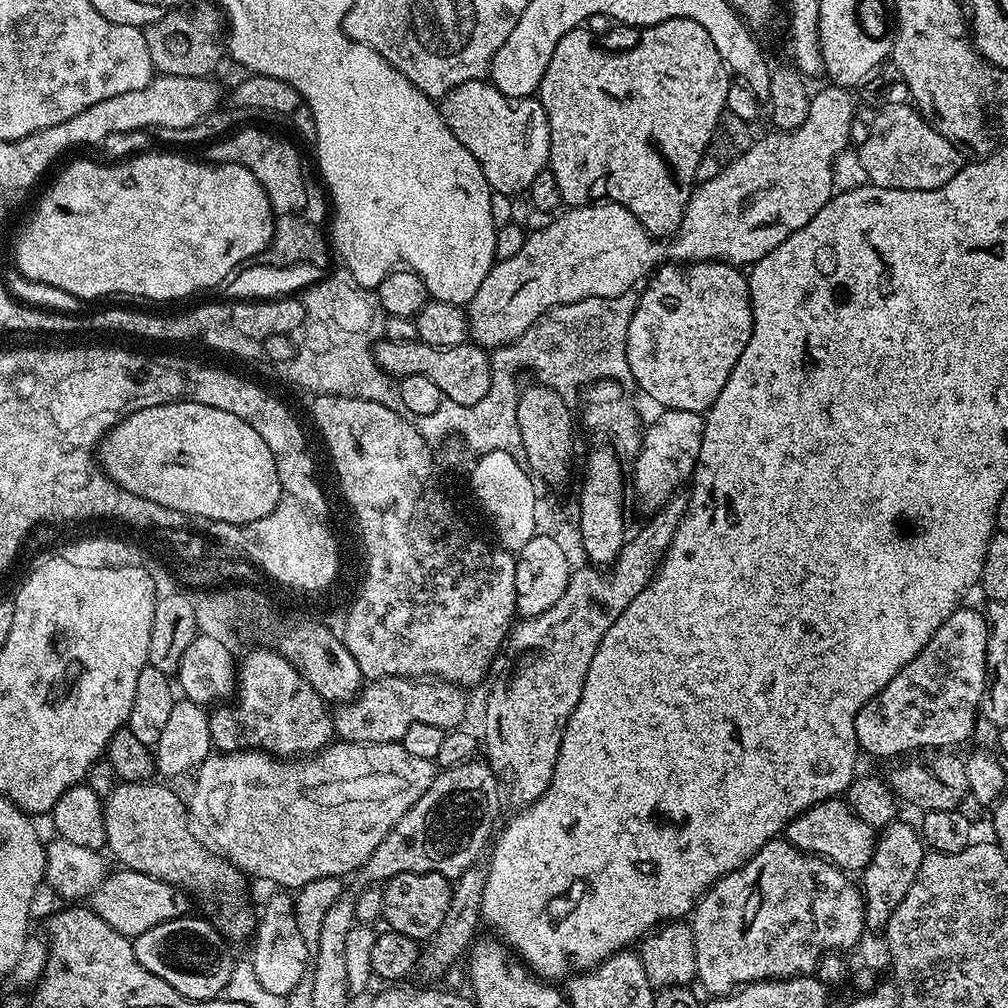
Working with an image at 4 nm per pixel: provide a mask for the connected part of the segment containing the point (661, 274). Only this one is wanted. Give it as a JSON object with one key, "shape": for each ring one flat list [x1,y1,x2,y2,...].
{"shape":[[703,260,697,264,668,262,651,273,643,288,644,293,639,293,636,309,630,318,626,342,626,358,629,359,637,389,660,404,661,409,707,413,714,398,722,394,722,386,726,386,730,370,734,370,738,358,742,358,746,342,750,342,752,300,748,296,747,275,737,265,718,260]]}

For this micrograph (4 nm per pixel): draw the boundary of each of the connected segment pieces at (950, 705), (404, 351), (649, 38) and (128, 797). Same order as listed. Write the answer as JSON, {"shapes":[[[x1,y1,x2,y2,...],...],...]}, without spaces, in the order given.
{"shapes":[[[961,606,934,630,934,638,926,642,924,649,877,696,870,698,862,710,858,710,856,743,859,751,872,756,900,758,921,750,951,749,951,744,962,743,975,730,976,715,979,712,981,715,989,683,987,615,981,609,979,612,976,608]],[[383,339,376,343,376,361,383,372,393,378,422,374,422,378,430,378,430,382,438,385,438,390,446,399,462,406,472,406,485,397,490,389,492,366,489,353,475,342,465,342,458,346,430,346,421,340,398,342,397,340]],[[674,18,639,30,624,26,616,30,620,32,606,33,601,40,586,29,587,27,581,26,570,30,560,39,558,46,554,46,554,58,550,58,550,66,546,66,546,74,542,74,542,82,538,89,538,99,544,108,550,130,548,168,554,174,554,182,558,182,561,201,568,206,604,201,621,204,623,208,630,210,630,214,638,218,638,222,650,236,671,237,680,229,680,223,686,214,686,206,692,197,692,189,697,183,696,171,699,163,702,162,704,152,720,127,721,117,726,112,730,69,718,54,718,50,714,50,710,34,706,34,706,30,690,18]],[[139,780,117,783,103,801,107,851,112,851,125,869,165,880,193,897,209,896,217,900,214,920,220,931,229,941,247,941,258,920,240,897,245,873,198,839,185,801,180,801,178,793,171,792,164,784,152,783]]]}

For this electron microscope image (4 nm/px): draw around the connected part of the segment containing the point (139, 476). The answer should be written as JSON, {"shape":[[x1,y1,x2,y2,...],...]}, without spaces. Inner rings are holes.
{"shape":[[173,399,171,402,165,402,158,406,143,408,134,414,130,414,125,420,118,421,98,445,98,463,119,488,125,488,127,492,134,494,138,498,146,498,150,502,158,502,158,506,169,507,170,510,178,510,186,518,197,516,202,522,211,520,221,520,222,522,236,524,255,522,270,514,278,506,282,495,274,454,270,454,270,446,266,446,262,434,258,434,258,430,254,430,254,426,250,426,245,420,238,418,238,414,227,412,226,410,218,410,214,406,206,406,202,402,194,402,193,400]]}

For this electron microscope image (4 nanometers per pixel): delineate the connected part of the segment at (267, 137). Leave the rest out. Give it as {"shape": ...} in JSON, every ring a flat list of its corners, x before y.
{"shape":[[241,127,231,134,217,139,209,147,213,148,209,150,207,159,218,164,244,164,247,166,250,174,254,174,254,178,258,178,262,190,266,190,266,194,274,206,280,206,280,204,296,204,292,206,302,206,308,197,309,185,307,183,304,184,304,164,300,161,300,156,296,153,295,146,290,141,283,140,280,136,275,136,272,132,263,132,260,128,248,127]]}

